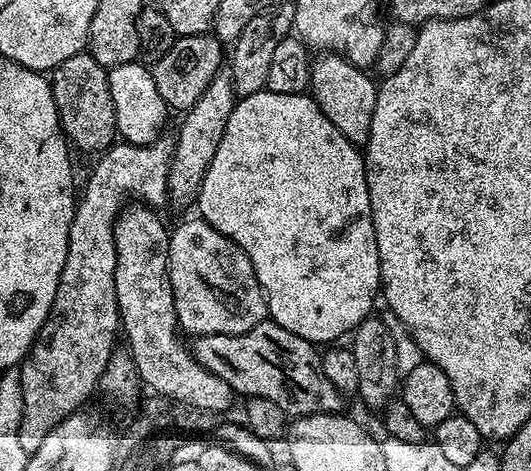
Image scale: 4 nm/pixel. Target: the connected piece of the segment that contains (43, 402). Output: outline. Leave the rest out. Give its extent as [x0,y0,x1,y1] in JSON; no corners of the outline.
[18,137,175,453]

